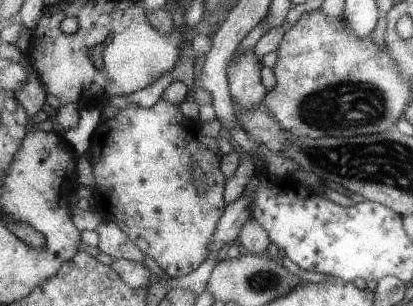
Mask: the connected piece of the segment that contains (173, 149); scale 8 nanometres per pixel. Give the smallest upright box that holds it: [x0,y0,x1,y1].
[86,99,226,278]

